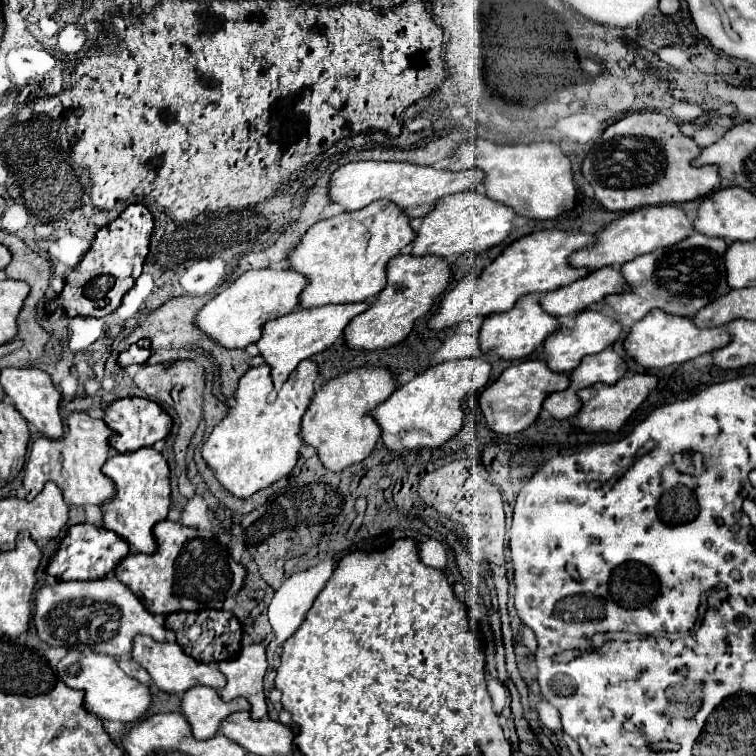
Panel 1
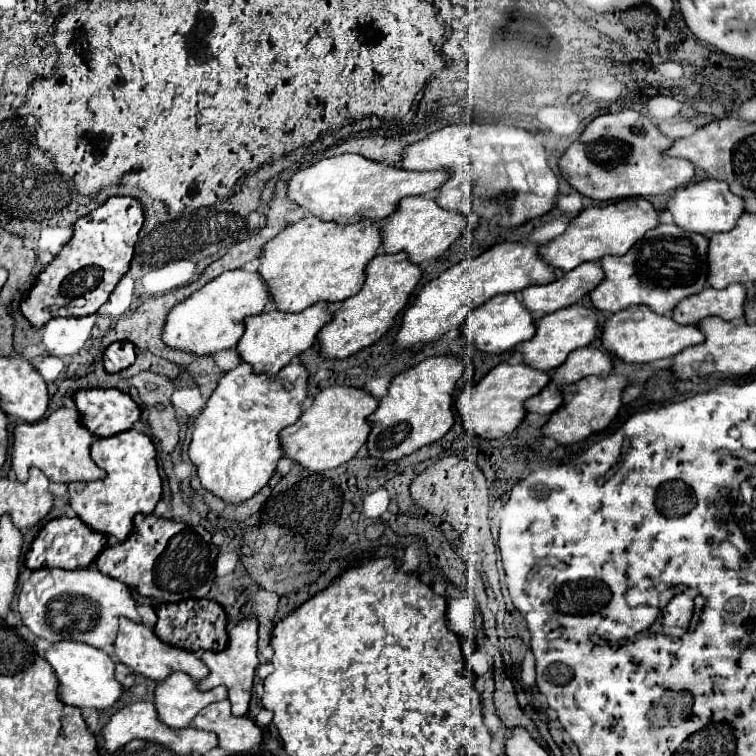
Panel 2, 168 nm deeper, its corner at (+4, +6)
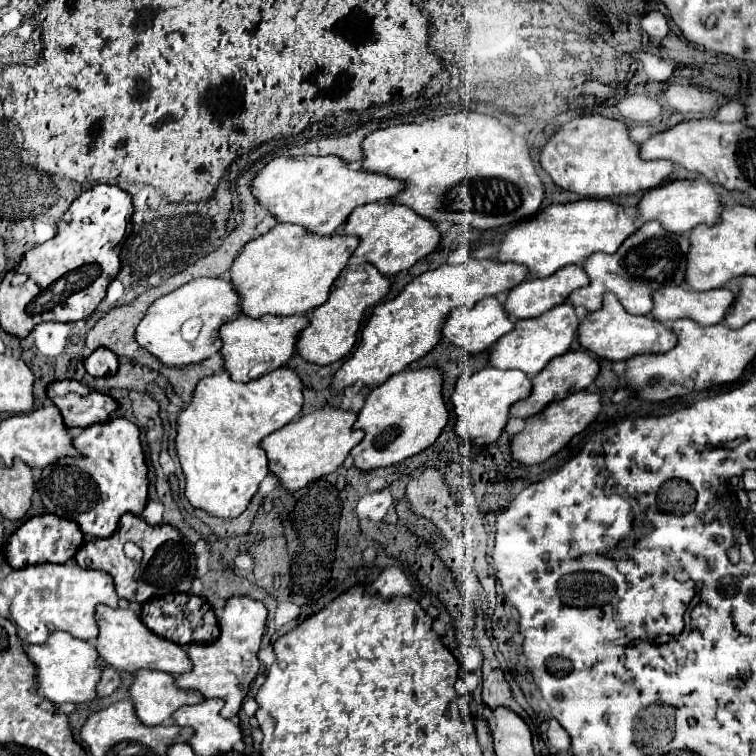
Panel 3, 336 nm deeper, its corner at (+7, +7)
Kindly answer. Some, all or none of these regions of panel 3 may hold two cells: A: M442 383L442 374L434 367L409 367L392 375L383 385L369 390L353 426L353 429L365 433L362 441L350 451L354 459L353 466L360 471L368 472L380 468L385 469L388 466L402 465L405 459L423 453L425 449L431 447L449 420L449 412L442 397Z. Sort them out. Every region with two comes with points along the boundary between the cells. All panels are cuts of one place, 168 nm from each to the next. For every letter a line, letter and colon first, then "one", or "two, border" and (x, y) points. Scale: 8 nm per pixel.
A: one

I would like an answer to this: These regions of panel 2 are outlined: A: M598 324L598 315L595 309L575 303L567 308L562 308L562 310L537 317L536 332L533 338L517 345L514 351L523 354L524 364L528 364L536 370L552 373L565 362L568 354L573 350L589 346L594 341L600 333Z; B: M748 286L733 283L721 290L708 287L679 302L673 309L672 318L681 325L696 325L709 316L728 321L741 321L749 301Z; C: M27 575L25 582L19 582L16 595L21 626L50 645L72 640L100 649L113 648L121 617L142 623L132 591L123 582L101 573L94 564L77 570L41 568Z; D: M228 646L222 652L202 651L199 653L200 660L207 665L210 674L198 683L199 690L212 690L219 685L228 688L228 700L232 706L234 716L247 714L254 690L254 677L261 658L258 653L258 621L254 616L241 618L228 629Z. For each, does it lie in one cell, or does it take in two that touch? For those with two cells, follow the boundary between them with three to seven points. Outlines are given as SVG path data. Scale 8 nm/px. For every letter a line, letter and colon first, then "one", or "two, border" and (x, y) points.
A: one
B: one
C: one
D: one

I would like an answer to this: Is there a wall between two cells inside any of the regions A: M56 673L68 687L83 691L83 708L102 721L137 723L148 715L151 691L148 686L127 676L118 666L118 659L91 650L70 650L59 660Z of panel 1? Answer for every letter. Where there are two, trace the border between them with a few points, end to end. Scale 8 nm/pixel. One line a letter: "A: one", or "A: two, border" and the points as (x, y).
A: one

